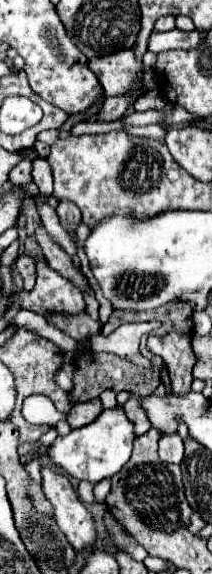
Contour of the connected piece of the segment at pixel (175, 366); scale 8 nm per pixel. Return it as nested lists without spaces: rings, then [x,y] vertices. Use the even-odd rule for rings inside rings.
[[[180,332],[148,336],[148,350],[152,354],[158,354],[166,362],[172,392],[176,392],[176,396],[184,396],[184,392],[192,390],[192,366],[196,358],[190,348],[190,336],[184,336]]]

